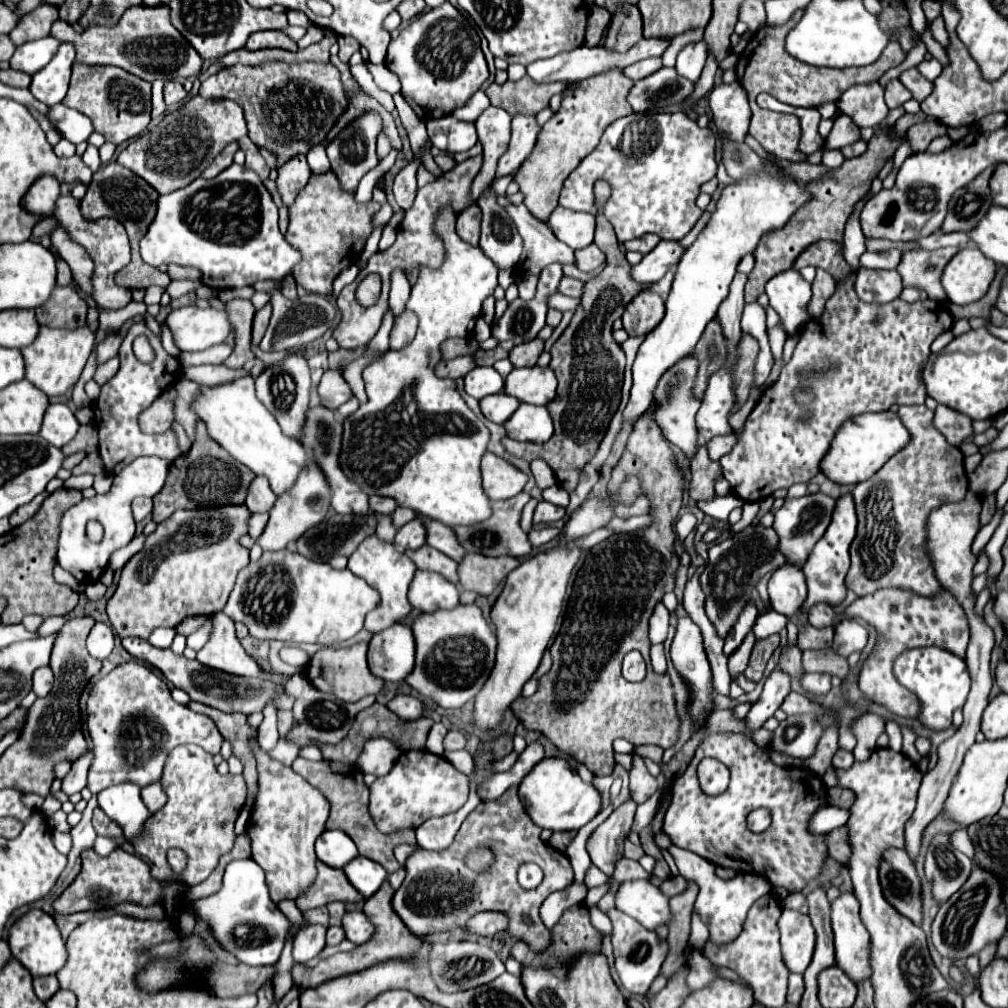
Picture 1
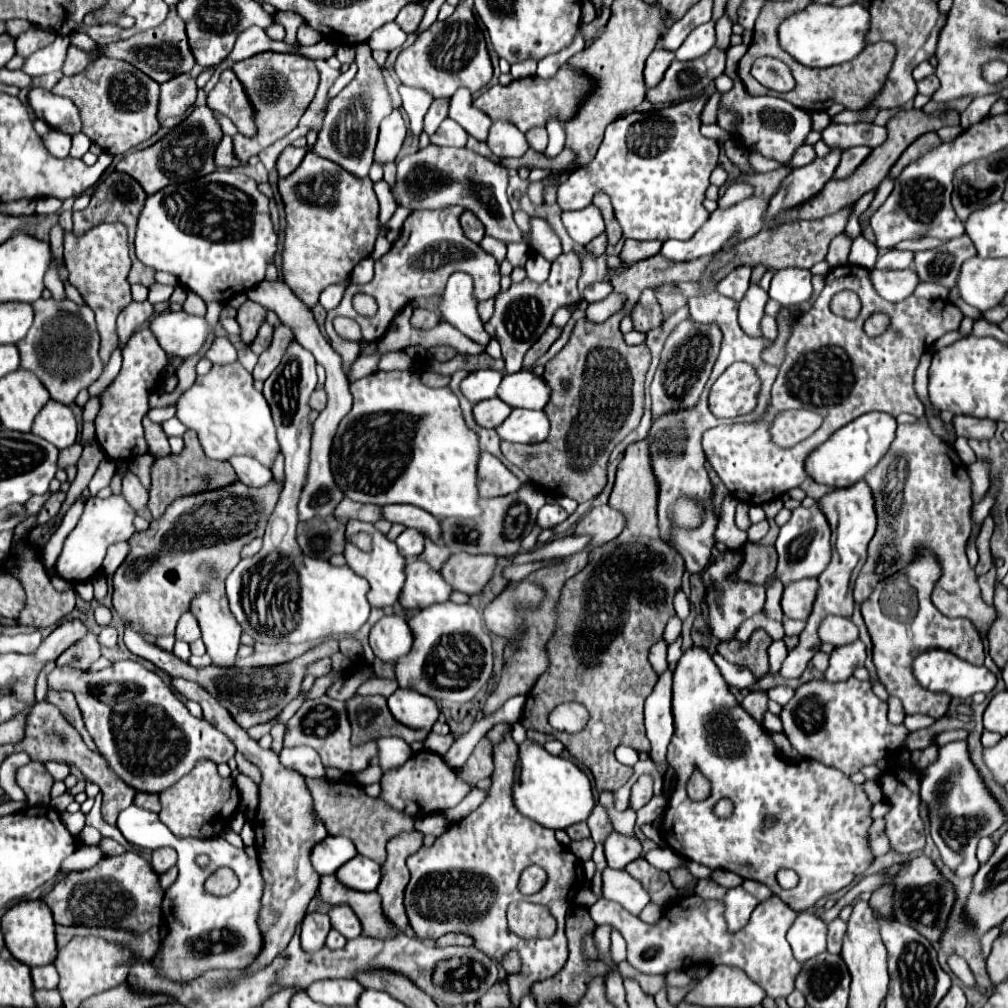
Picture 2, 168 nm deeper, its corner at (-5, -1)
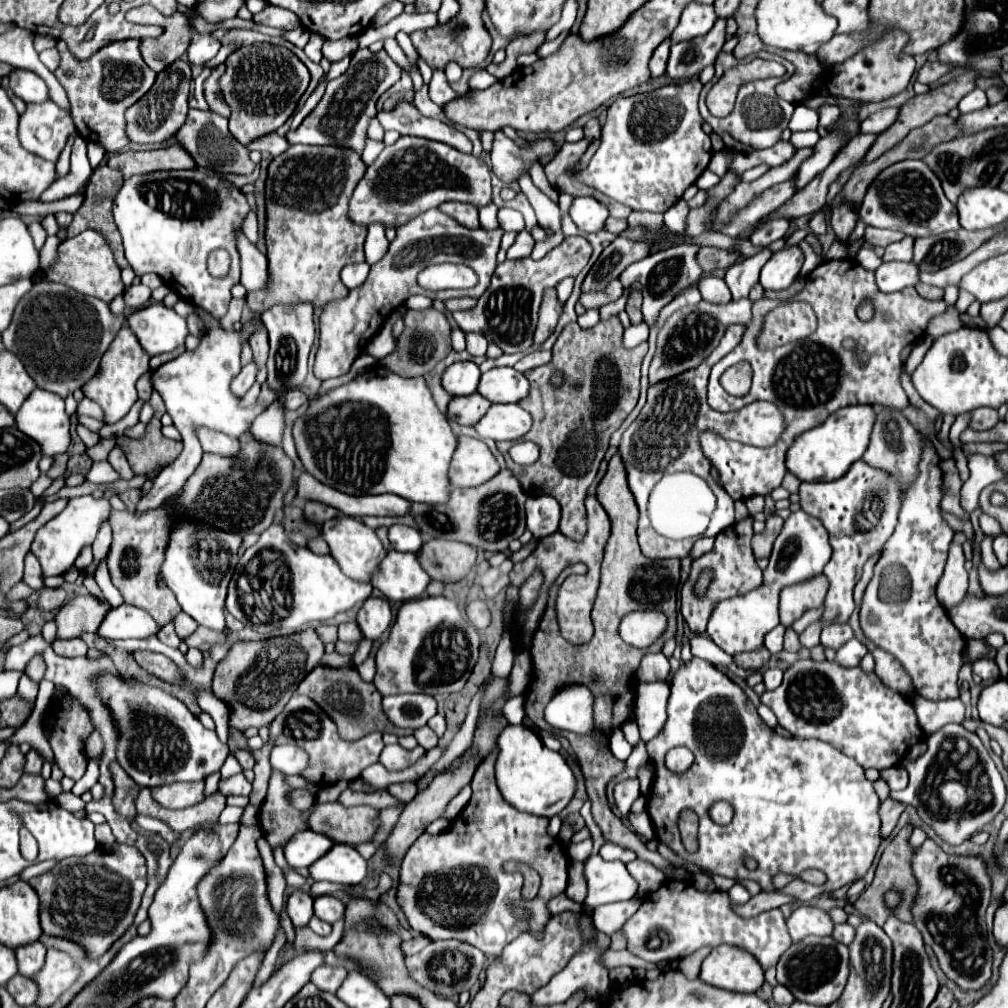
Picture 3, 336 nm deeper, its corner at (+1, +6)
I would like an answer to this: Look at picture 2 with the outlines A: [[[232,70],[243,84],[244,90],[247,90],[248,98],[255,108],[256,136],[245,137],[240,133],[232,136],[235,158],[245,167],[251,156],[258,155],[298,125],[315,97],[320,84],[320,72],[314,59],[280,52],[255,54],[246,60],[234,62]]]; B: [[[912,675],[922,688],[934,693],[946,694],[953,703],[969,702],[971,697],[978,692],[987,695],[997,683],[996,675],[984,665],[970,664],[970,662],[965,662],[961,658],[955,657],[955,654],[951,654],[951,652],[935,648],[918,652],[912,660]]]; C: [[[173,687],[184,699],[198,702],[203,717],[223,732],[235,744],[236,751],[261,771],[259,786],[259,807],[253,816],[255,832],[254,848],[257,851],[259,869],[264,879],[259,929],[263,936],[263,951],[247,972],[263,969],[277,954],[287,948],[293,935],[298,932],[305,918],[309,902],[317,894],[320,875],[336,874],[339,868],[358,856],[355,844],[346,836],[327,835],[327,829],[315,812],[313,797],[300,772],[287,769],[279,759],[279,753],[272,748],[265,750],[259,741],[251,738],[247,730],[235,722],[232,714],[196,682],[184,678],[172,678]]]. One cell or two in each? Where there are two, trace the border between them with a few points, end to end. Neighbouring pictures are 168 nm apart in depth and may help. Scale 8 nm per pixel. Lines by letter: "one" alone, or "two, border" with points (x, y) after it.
A: one
B: one
C: two, border (328, 835), (310, 851), (311, 865), (319, 875)

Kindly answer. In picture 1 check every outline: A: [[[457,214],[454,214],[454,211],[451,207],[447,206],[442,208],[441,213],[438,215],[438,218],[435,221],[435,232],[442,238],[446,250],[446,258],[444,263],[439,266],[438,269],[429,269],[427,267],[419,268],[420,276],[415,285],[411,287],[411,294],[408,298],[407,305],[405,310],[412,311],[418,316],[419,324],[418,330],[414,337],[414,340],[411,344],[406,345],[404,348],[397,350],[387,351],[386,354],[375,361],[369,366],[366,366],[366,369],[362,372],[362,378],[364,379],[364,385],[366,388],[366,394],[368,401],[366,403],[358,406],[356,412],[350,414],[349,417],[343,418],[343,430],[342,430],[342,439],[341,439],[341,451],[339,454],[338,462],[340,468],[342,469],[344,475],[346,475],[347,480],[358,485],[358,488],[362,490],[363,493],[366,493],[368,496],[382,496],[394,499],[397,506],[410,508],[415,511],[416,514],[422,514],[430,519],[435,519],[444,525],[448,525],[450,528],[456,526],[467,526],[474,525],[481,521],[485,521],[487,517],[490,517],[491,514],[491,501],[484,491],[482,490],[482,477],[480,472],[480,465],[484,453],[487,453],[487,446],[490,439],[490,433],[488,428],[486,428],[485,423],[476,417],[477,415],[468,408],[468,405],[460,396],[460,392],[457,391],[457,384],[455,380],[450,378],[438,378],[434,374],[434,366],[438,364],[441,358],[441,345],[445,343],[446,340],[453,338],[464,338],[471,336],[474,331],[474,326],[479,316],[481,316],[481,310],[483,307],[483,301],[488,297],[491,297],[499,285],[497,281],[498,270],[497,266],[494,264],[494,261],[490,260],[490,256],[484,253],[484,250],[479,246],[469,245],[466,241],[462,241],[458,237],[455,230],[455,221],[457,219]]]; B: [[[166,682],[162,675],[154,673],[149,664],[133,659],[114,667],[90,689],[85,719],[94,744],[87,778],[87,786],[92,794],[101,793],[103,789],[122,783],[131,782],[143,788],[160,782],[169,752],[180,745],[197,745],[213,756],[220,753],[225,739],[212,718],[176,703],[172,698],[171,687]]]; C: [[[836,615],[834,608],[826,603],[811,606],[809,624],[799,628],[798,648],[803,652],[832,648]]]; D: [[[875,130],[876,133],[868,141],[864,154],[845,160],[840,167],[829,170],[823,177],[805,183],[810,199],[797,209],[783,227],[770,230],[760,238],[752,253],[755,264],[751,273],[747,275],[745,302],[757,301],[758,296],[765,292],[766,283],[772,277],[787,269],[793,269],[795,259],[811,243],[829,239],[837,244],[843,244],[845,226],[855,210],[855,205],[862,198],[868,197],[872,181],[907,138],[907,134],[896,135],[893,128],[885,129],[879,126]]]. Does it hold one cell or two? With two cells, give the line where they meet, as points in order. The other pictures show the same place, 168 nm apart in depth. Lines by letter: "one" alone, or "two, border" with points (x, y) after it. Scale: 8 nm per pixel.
A: one
B: one
C: two, border (809, 624), (817, 629), (825, 626), (834, 628)
D: one

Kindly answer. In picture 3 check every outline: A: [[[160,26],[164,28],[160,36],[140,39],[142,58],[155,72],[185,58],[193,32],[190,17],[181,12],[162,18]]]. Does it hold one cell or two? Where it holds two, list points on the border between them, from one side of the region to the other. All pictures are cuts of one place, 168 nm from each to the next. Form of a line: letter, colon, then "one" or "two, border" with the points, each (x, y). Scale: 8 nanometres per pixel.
A: one

